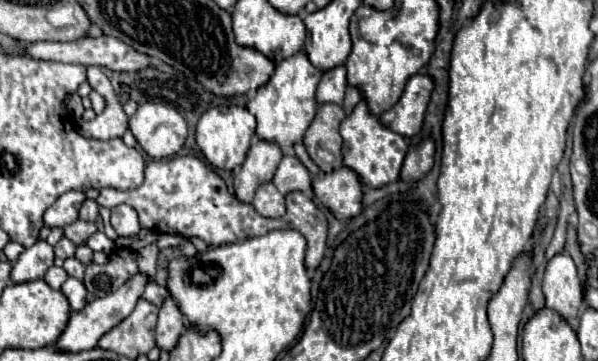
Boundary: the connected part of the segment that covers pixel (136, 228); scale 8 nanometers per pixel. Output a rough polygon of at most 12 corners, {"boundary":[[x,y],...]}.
{"boundary":[[132,206],[112,208],[112,228],[118,236],[140,232],[138,214]]}

